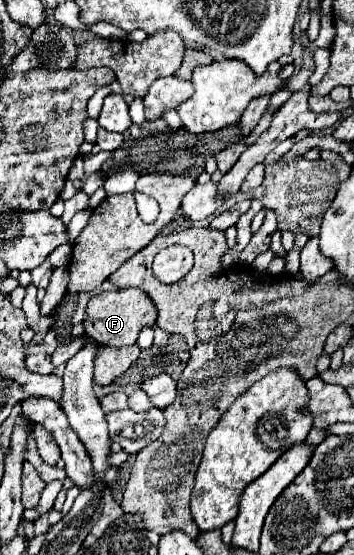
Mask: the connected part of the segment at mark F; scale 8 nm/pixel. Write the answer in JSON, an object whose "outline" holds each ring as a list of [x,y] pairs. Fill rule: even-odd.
{"outline":[[[126,288],[126,290],[112,290],[104,292],[100,296],[94,296],[88,304],[88,314],[84,318],[86,334],[94,340],[98,340],[104,346],[132,346],[138,340],[138,334],[146,326],[156,324],[156,306],[148,296],[144,296],[144,290],[140,288]]]}

